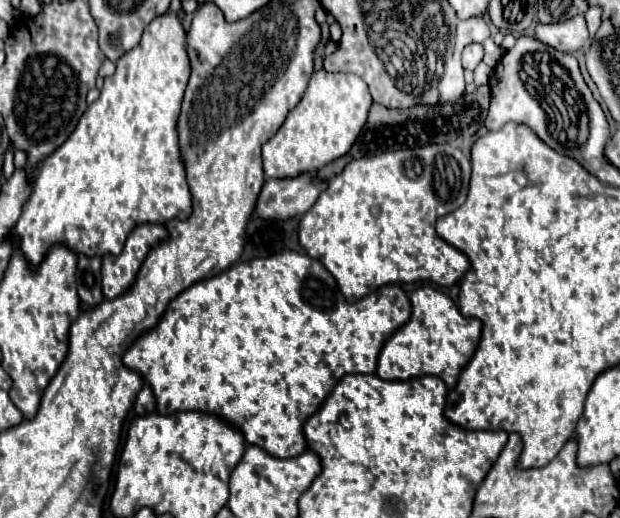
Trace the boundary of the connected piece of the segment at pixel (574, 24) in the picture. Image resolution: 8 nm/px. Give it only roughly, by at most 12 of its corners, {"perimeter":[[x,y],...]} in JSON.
{"perimeter":[[583,17],[537,25],[535,37],[563,53],[587,45]]}

